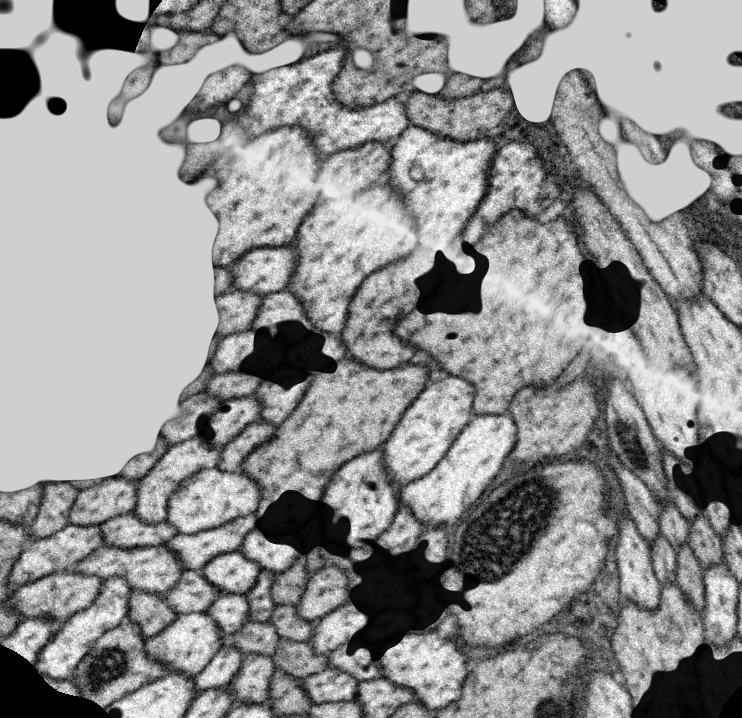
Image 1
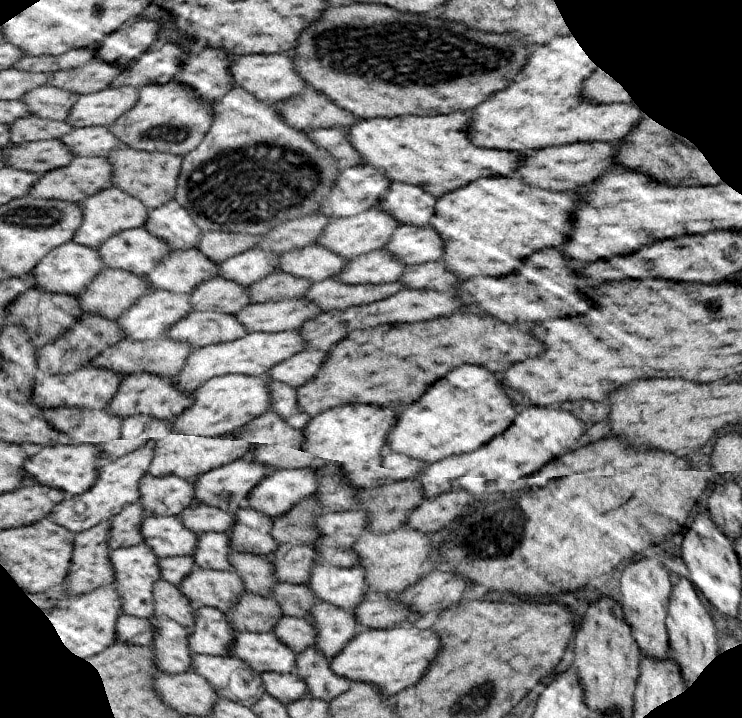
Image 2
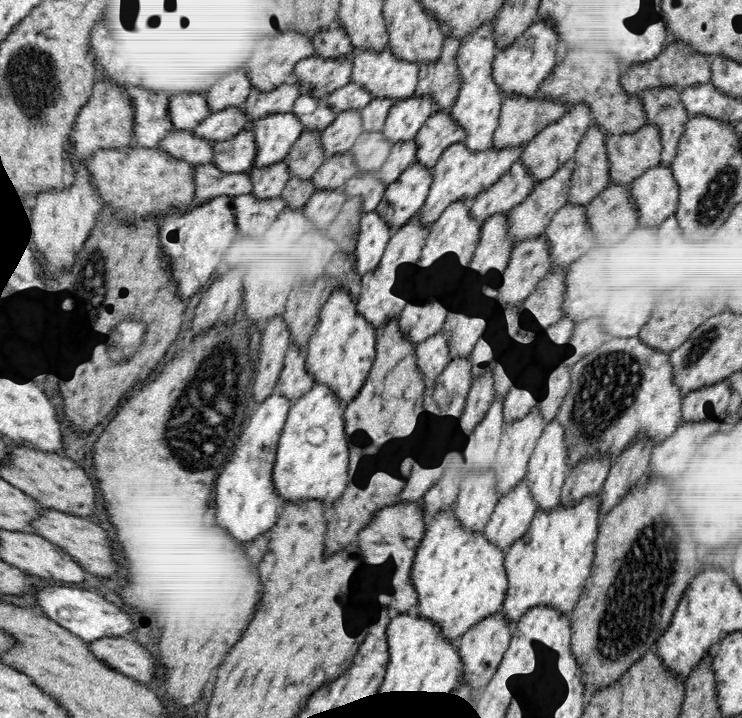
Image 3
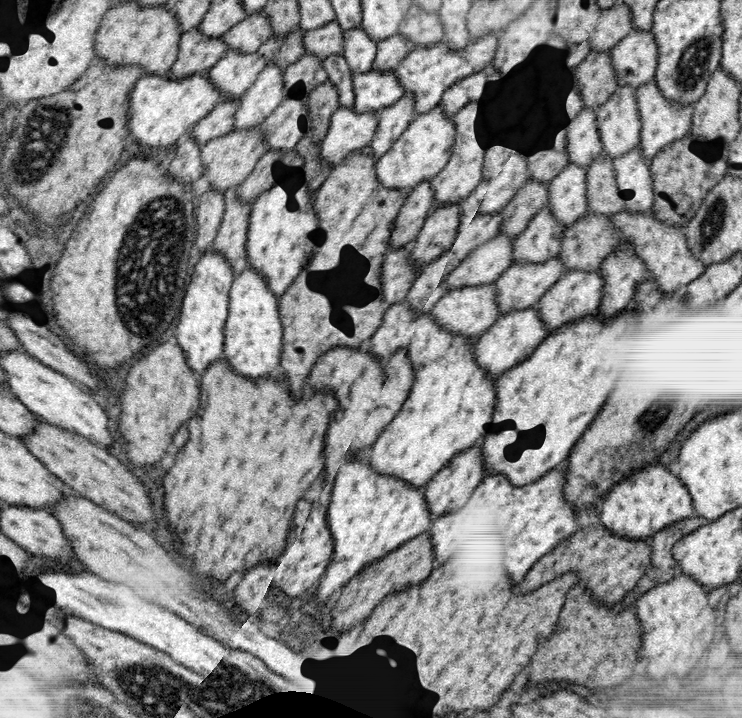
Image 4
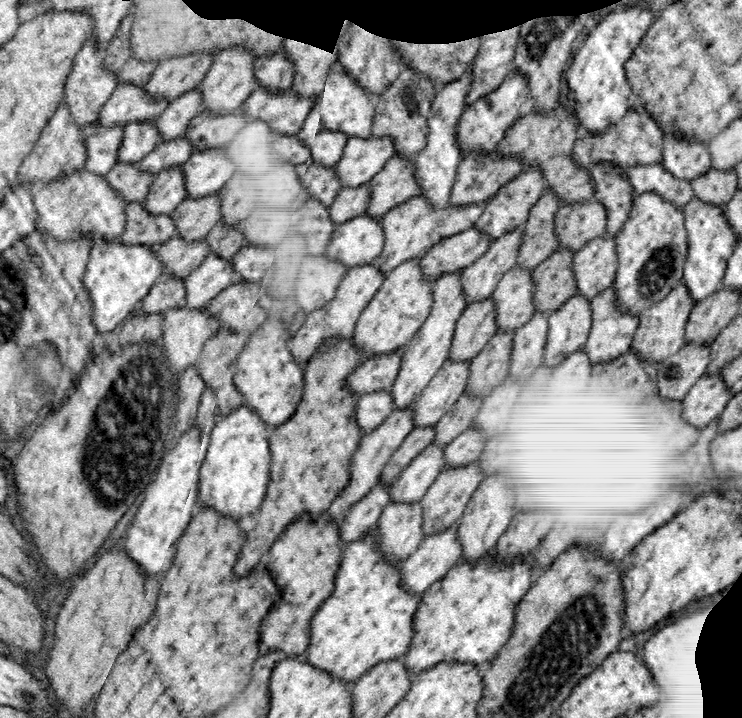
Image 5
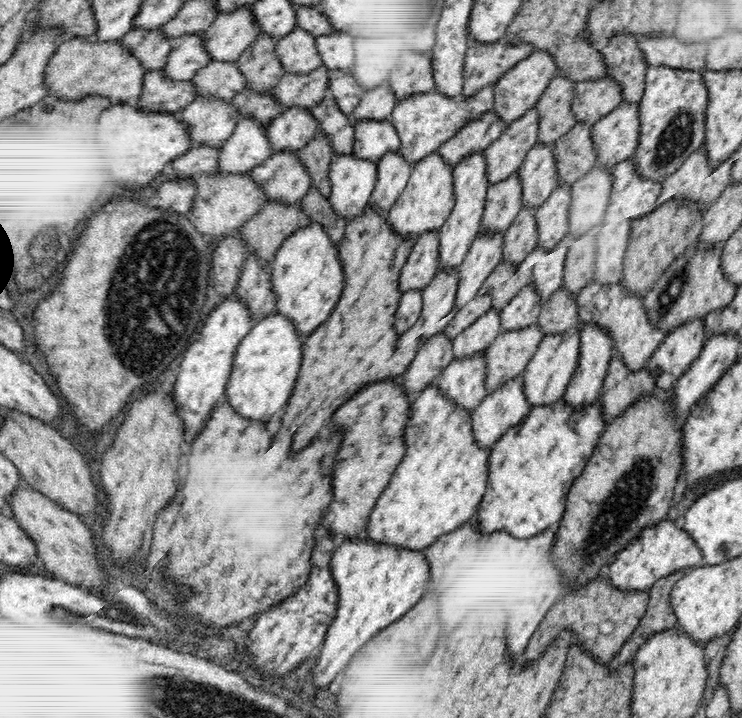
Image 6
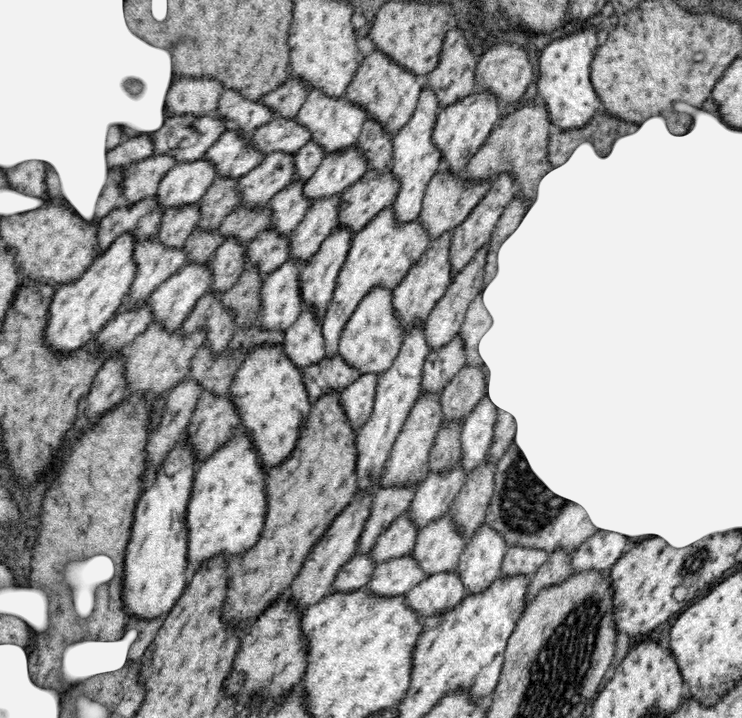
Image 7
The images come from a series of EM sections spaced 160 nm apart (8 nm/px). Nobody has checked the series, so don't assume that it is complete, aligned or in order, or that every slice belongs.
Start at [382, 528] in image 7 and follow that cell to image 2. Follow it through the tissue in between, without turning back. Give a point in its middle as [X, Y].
[332, 294]

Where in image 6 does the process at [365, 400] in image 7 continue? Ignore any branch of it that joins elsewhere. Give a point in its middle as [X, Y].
[410, 308]

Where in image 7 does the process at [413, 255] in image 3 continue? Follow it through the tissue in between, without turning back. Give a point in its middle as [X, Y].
[304, 344]

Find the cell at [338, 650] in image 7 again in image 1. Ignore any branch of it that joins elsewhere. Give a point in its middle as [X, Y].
[338, 244]

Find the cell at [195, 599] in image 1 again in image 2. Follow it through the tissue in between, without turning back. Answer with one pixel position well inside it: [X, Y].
[198, 516]

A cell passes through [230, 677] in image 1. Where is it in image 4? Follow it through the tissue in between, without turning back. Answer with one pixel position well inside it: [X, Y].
[347, 4]

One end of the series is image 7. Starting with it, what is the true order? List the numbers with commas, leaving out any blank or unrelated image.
7, 2, 3, 5, 6, 4, 1

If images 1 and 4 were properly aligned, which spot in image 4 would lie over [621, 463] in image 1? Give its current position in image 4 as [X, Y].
[91, 348]

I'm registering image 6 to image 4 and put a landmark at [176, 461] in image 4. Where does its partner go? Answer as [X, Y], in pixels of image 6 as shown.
[172, 481]

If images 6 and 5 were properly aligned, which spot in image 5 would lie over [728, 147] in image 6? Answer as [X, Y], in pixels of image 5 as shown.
[722, 257]

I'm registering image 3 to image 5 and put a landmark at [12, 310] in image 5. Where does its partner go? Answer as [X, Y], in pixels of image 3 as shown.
[103, 260]

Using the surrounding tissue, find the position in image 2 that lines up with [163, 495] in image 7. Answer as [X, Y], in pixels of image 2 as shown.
[517, 461]

